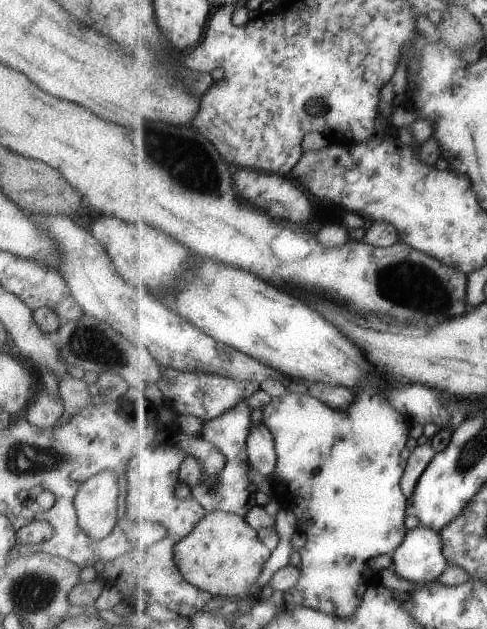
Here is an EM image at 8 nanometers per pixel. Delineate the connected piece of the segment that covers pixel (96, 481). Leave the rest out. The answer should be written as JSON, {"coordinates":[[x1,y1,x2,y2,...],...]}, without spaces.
{"coordinates":[[111,469,86,478,73,501,78,527,97,540,110,535,116,527,119,495,119,480]]}

